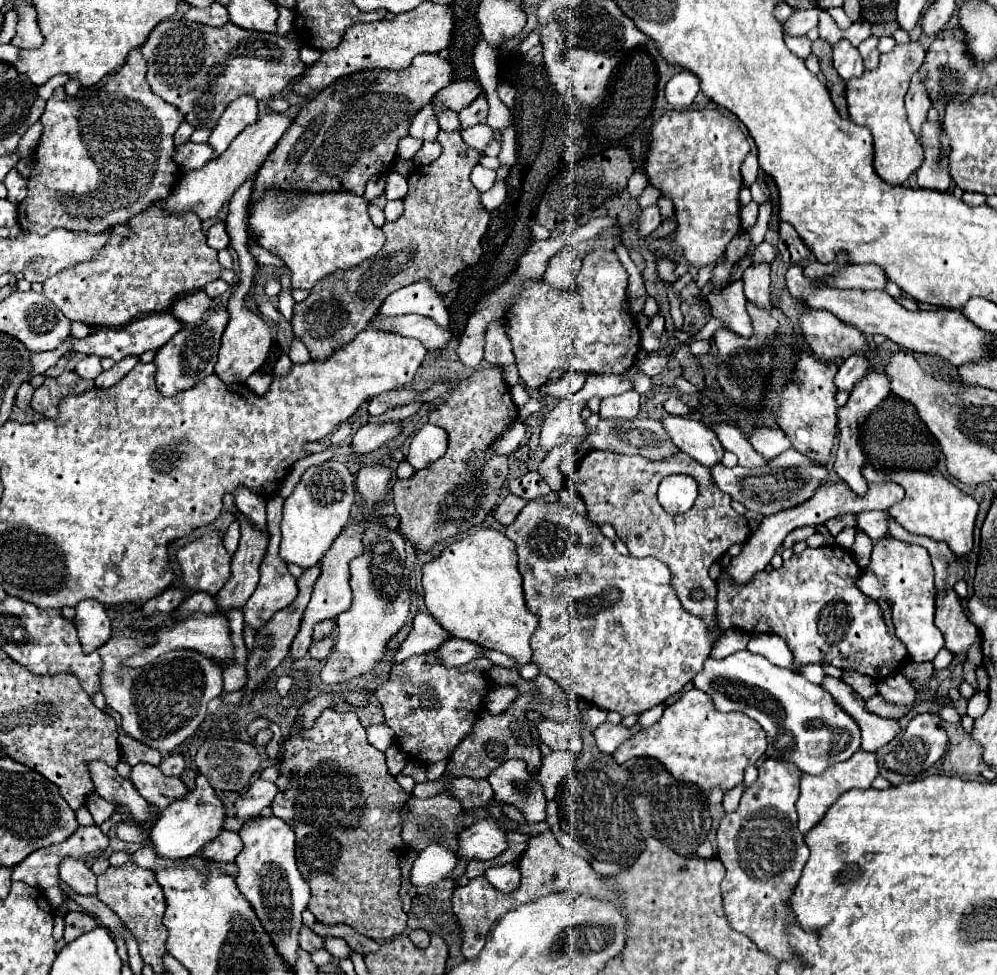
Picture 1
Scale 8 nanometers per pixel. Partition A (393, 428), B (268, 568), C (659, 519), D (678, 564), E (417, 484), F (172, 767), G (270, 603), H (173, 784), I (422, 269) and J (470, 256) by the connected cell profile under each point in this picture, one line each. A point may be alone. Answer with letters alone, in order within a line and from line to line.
A
B G
C D
E
F
H
I J

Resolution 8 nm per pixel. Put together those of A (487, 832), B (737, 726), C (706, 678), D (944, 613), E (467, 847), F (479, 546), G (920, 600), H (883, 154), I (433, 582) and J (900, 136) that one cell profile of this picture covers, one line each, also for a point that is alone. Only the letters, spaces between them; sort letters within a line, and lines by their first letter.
A E
B
C
D
F I
G
H J

